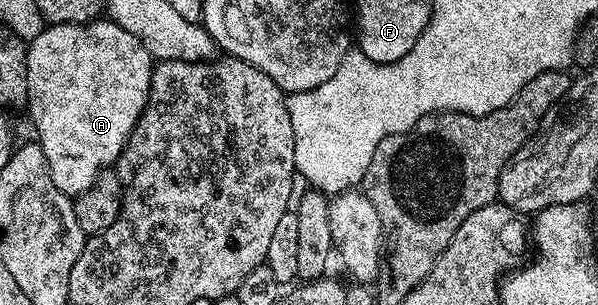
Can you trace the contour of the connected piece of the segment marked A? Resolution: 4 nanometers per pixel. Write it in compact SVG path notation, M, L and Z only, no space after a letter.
M92 18L87 22L68 24L49 23L32 37L27 50L26 112L32 115L32 124L36 127L35 139L42 154L46 154L52 181L67 196L75 198L92 185L97 173L105 166L115 165L120 157L128 135L134 130L148 102L154 57L143 42L134 38L134 34L122 30L122 26L107 18Z

